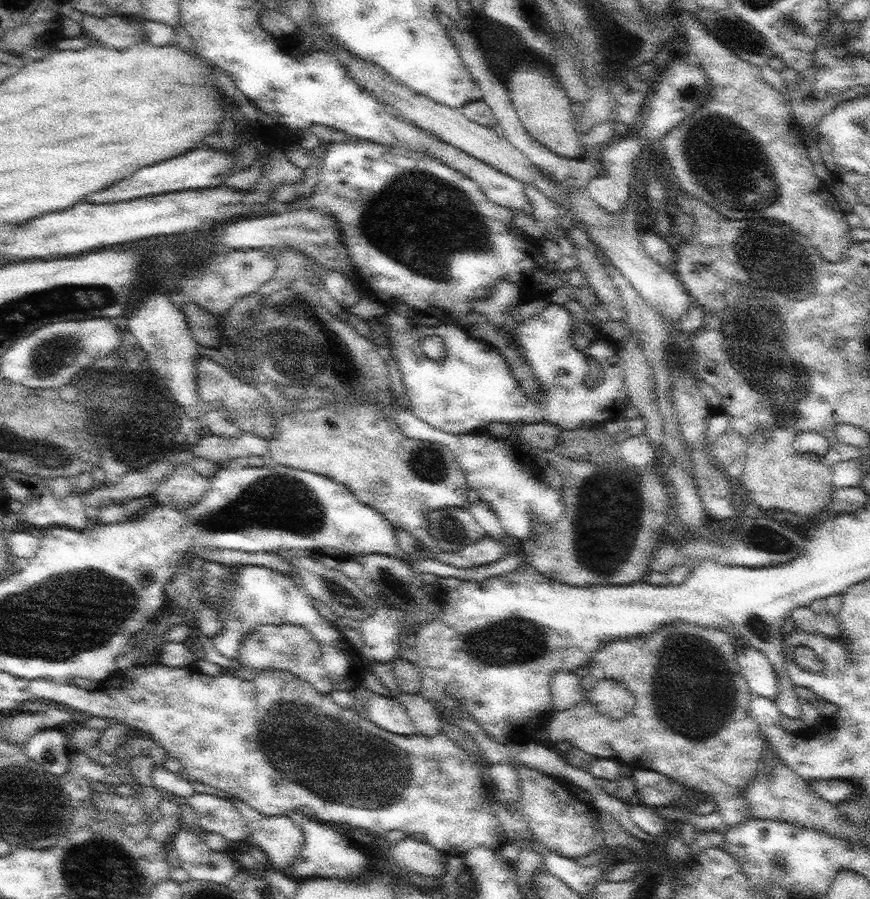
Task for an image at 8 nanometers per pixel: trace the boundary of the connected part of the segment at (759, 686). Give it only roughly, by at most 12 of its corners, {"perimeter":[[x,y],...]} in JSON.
{"perimeter":[[736,650],[736,660],[752,694],[772,700],[780,677],[761,650]]}

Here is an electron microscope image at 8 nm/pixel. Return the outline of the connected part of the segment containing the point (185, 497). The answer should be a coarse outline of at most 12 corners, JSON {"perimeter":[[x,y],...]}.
{"perimeter":[[180,464],[150,496],[183,510],[197,504],[211,479]]}

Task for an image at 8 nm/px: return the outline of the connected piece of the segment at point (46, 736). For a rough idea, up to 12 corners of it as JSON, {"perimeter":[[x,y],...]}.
{"perimeter":[[41,729],[25,747],[48,774],[70,764],[66,729]]}

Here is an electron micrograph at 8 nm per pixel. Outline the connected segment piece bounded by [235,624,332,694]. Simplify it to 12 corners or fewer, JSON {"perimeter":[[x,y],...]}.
{"perimeter":[[266,624],[239,648],[236,670],[278,669],[330,693],[321,648],[300,625]]}

